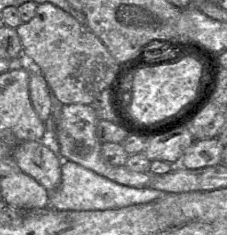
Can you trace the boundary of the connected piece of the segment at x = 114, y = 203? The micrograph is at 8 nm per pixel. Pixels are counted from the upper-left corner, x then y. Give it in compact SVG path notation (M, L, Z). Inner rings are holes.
M61 157L61 183L56 190L48 191L49 207L59 211L93 211L127 207L149 203L164 194L161 190L148 187L135 188L118 184L95 172Z

